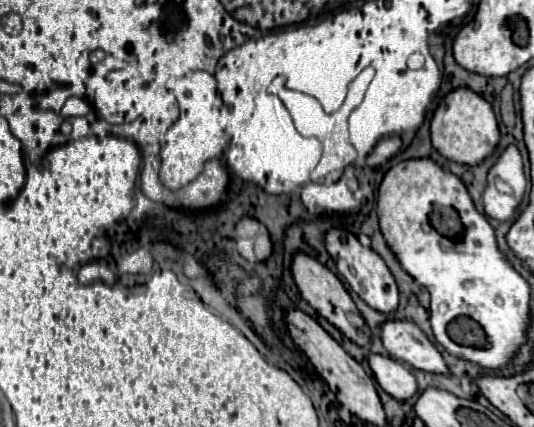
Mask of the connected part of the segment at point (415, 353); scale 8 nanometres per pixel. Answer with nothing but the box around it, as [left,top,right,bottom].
[381,321,449,375]

